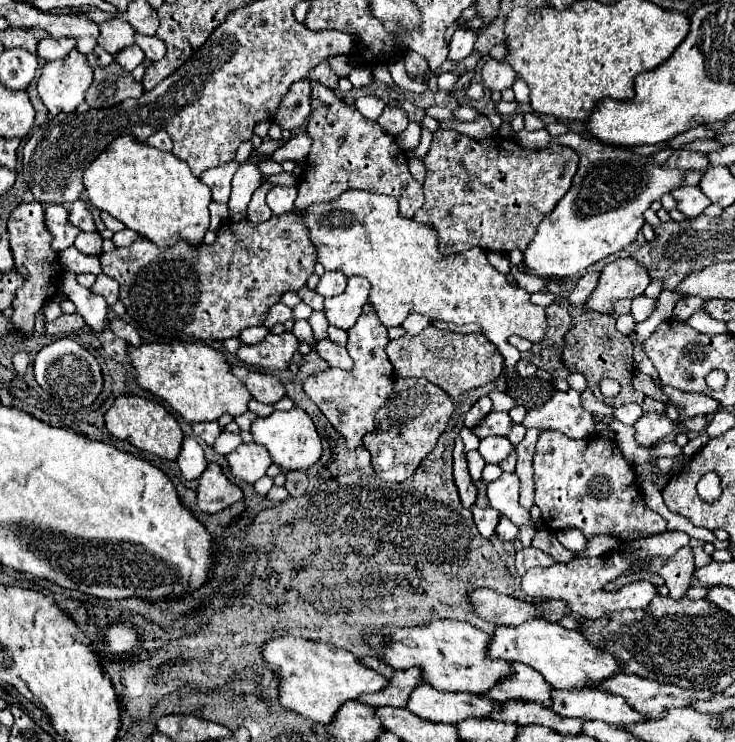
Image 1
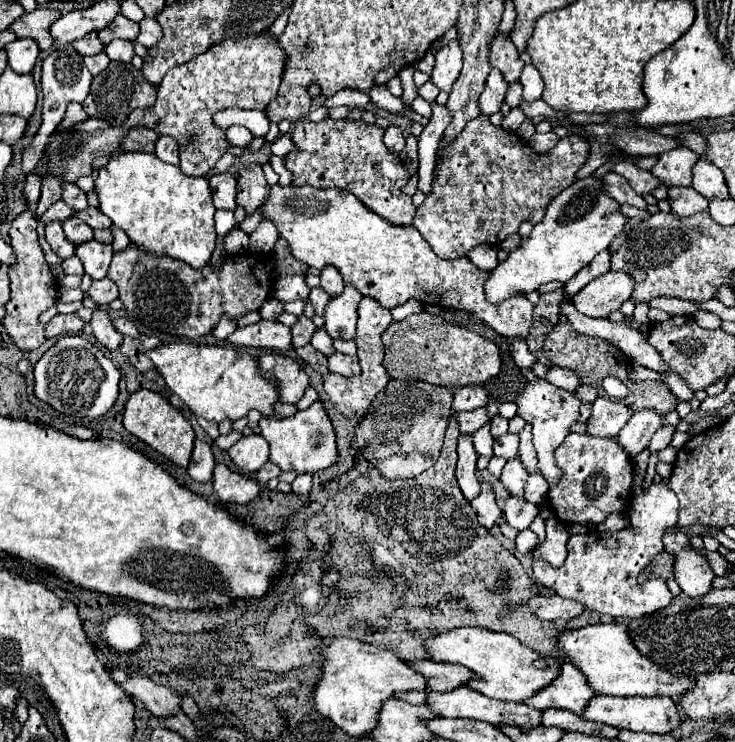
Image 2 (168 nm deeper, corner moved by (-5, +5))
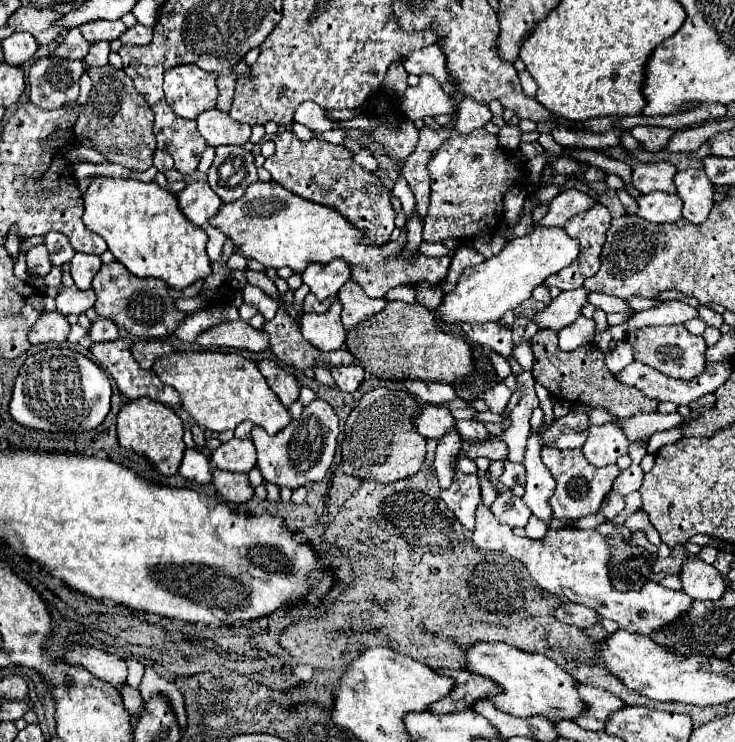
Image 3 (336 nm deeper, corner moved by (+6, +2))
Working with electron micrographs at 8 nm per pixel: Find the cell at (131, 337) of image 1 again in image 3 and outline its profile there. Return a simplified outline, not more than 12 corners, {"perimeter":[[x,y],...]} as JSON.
{"perimeter":[[106,317],[92,323],[88,337],[92,343],[116,341],[118,327]]}

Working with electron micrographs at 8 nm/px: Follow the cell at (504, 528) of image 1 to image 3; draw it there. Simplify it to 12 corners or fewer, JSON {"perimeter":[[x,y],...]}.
{"perimeter":[[512,491],[498,493],[492,513],[500,523],[524,527],[532,515]]}

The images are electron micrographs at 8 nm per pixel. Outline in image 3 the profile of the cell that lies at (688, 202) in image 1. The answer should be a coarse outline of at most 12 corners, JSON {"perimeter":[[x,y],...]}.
{"perimeter":[[648,193],[636,199],[636,215],[650,223],[682,217],[678,195]]}

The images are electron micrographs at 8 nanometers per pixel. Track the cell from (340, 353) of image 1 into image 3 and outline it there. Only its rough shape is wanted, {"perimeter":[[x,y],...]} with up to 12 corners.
{"perimeter":[[340,365],[332,377],[342,391],[354,393],[364,381],[358,365]]}

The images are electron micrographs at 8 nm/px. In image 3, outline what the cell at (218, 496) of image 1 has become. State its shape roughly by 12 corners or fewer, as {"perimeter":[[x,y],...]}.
{"perimeter":[[216,469],[214,485],[226,501],[254,495],[246,473]]}

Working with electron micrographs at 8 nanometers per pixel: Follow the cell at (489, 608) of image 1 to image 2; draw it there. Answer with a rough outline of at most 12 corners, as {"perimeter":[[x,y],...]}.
{"perimeter":[[561,596],[527,602],[539,620],[563,624],[585,610]]}

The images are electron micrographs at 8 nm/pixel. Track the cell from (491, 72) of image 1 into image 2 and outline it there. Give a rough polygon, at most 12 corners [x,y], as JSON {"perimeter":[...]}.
{"perimeter":[[491,70],[479,98],[483,114],[499,112],[507,82],[499,70]]}

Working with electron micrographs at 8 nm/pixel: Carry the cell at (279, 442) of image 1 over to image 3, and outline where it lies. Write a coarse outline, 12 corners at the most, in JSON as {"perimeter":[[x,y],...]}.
{"perimeter":[[314,399],[276,435],[252,429],[258,469],[292,491],[322,481],[338,415]]}

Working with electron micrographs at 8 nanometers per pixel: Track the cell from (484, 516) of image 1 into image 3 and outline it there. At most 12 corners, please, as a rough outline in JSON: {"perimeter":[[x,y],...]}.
{"perimeter":[[454,471],[442,501],[468,529],[480,503],[476,473]]}

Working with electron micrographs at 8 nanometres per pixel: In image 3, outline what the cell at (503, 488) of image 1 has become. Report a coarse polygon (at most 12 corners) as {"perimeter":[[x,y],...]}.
{"perimeter":[[504,463],[500,481],[506,487],[524,485],[524,465]]}

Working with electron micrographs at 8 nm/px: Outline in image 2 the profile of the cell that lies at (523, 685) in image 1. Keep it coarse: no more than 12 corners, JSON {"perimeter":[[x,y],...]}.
{"perimeter":[[575,666],[523,700],[539,710],[563,708],[581,716],[595,690]]}

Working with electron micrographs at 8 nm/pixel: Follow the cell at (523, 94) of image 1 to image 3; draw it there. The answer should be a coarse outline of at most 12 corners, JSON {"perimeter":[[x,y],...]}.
{"perimeter":[[528,71],[520,73],[520,83],[526,97],[536,95],[536,81]]}

